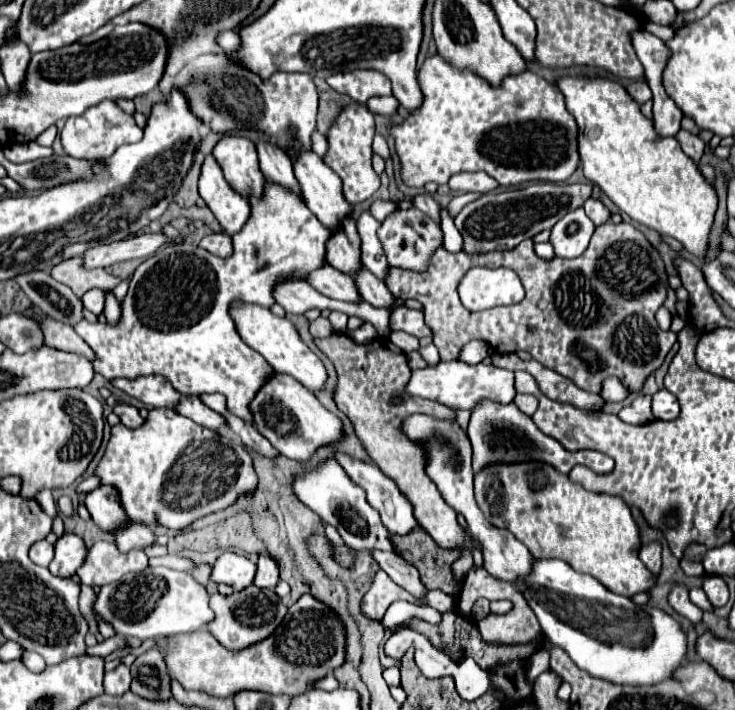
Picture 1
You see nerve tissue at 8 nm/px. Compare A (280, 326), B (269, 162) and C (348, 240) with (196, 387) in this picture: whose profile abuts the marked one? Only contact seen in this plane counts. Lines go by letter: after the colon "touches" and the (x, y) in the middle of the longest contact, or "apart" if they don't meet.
A: touches (242, 338)
B: touches (286, 189)
C: touches (326, 247)

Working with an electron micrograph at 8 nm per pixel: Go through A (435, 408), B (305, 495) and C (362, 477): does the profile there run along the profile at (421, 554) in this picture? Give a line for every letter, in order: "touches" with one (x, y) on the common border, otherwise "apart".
A: touches (436, 542)
B: touches (393, 543)
C: touches (406, 534)

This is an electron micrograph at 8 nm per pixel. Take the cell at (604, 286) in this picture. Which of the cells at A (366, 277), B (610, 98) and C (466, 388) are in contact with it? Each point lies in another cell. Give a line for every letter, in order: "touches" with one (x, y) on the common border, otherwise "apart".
A: touches (389, 290)
B: touches (633, 223)
C: touches (449, 360)

